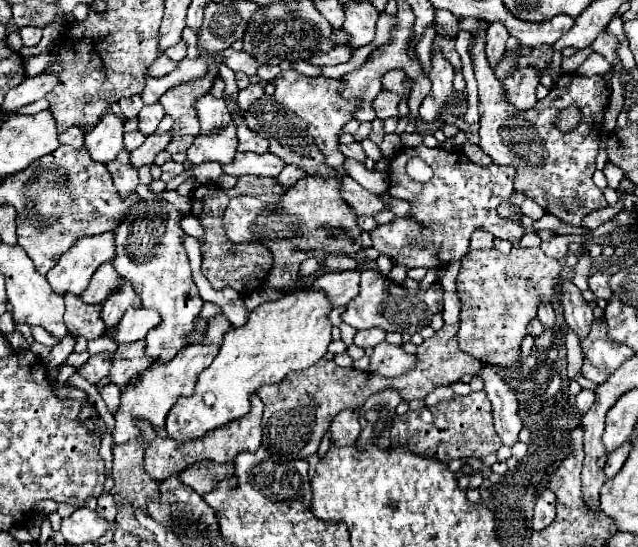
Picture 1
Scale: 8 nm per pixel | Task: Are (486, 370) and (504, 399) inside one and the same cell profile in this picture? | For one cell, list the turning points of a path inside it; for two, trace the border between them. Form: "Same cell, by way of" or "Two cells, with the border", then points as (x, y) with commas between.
Same cell, by way of (503, 395)

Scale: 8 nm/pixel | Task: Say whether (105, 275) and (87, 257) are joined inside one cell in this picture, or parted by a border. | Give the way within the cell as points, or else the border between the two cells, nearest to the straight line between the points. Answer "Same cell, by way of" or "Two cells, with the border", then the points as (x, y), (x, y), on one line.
Two cells, with the border (80, 296), (87, 289), (95, 271), (103, 263), (111, 262)

